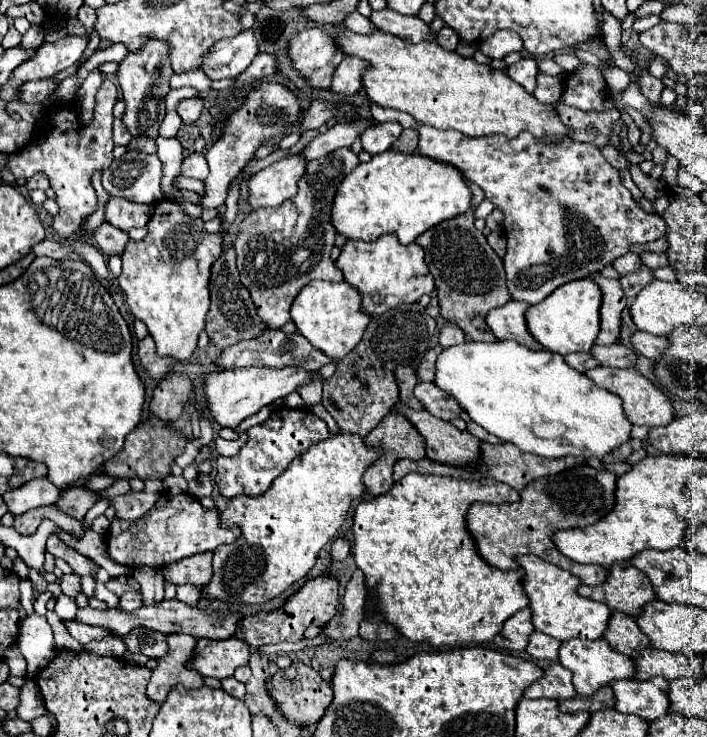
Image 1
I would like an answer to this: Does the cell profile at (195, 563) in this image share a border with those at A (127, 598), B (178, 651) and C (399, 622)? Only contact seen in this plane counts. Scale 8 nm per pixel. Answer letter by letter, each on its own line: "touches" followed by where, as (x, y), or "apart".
A: apart
B: apart
C: apart

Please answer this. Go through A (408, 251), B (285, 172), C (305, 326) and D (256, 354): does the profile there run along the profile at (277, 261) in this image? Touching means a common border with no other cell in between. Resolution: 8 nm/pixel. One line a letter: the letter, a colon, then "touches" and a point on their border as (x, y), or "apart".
A: touches (339, 269)
B: touches (287, 198)
C: touches (307, 284)
D: touches (274, 328)

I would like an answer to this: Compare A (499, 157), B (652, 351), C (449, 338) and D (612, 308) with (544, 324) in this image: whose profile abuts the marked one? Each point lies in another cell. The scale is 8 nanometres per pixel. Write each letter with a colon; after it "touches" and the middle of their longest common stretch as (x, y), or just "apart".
A: touches (560, 286)
B: apart
C: apart
D: touches (599, 308)

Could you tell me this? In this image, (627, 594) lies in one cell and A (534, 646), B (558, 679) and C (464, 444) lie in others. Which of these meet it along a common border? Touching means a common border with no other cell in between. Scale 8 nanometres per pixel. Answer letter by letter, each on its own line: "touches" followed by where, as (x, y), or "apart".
A: apart
B: apart
C: apart

